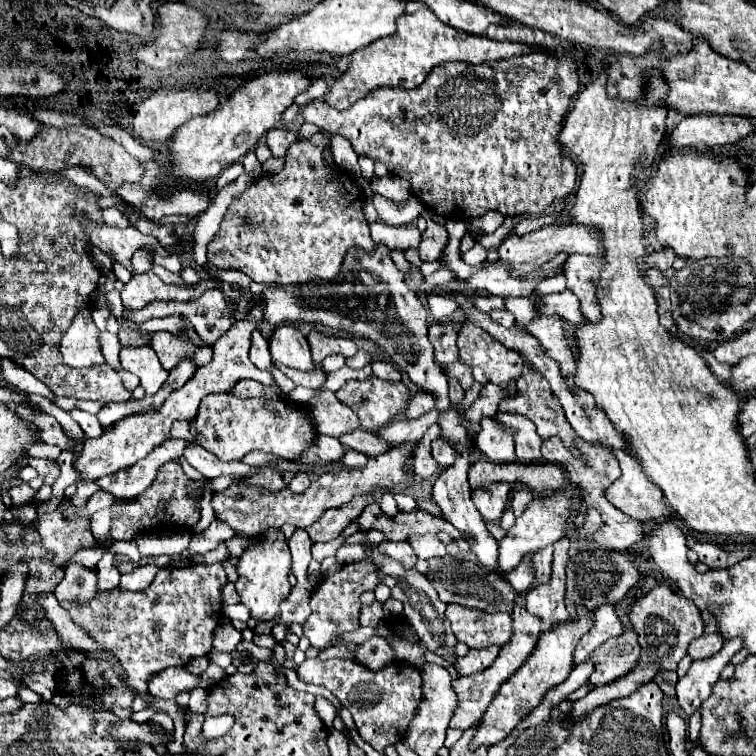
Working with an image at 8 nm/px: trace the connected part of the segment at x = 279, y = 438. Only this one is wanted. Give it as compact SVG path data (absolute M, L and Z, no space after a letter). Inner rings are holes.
M232 392L204 396L198 408L198 416L192 420L190 432L196 444L206 448L220 460L242 460L242 456L250 450L272 452L284 458L298 458L316 440L316 426L306 406L298 404L296 410L296 404L284 400L242 400Z

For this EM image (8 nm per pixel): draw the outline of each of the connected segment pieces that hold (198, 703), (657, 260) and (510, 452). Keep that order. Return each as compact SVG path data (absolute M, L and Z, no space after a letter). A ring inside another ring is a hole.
M194 688L190 692L188 708L192 712L204 712L206 710L206 690L204 688Z
M660 250L660 252L652 252L652 254L648 254L646 258L644 258L644 262L652 268L652 266L656 266L656 268L660 268L662 272L666 272L670 266L672 266L672 262L676 260L676 256L672 254L672 250Z
M482 418L480 432L476 434L476 446L492 462L514 462L514 438L508 434L496 418Z

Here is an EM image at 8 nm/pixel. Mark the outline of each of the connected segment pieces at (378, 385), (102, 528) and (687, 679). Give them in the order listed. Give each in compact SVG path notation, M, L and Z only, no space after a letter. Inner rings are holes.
M370 376L364 382L356 382L356 380L346 382L336 392L336 398L356 412L356 416L360 418L362 430L374 432L374 430L380 430L380 428L392 424L392 420L400 418L406 412L406 408L410 404L410 390L406 388L404 382L388 382L388 380L380 380L378 376Z
M136 496L136 498L128 498L128 500L116 500L110 508L92 514L90 526L92 526L92 534L94 534L94 538L96 538L98 544L108 544L108 542L112 542L112 536L108 534L108 528L110 528L110 524L112 524L112 518L116 516L116 510L118 510L120 506L124 506L124 502L128 502L128 504L138 502L138 496Z
M730 638L728 642L724 642L720 652L712 654L712 658L692 662L686 676L680 678L676 684L678 704L682 706L682 710L686 714L692 714L696 708L700 708L704 698L708 698L712 694L712 686L720 678L722 668L730 662L730 658L742 646L744 646L744 642L740 642L740 638Z

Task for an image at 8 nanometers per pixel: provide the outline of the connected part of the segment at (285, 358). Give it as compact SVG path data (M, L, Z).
M280 324L270 336L270 354L276 364L298 370L312 370L310 348L306 336L294 324Z

